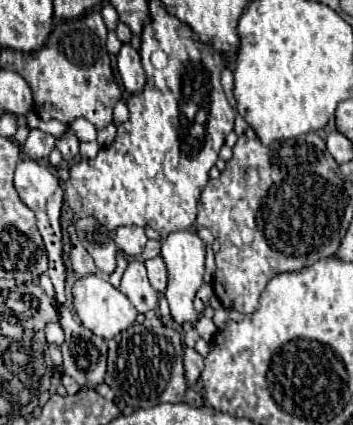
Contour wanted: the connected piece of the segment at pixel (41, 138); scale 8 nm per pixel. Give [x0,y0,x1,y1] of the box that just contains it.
[22,130,56,160]

